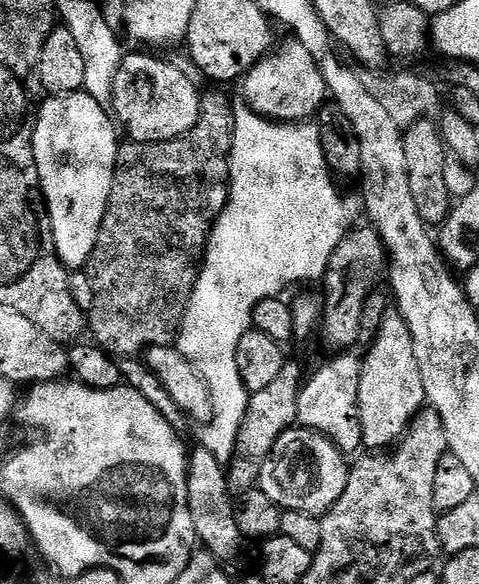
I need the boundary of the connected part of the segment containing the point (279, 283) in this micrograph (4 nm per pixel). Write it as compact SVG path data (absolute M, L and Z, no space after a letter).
M246 105L235 107L235 132L231 146L231 196L219 214L207 239L207 253L199 279L187 303L187 315L179 328L177 346L196 372L205 380L211 400L210 414L215 420L203 431L202 446L222 465L235 456L237 433L245 421L249 392L237 373L237 345L245 333L252 330L251 314L266 299L284 294L286 287L302 279L322 280L327 273L333 249L356 226L355 214L360 214L358 198L342 199L335 188L336 176L327 168L321 149L319 128L314 122L280 123L266 119Z

